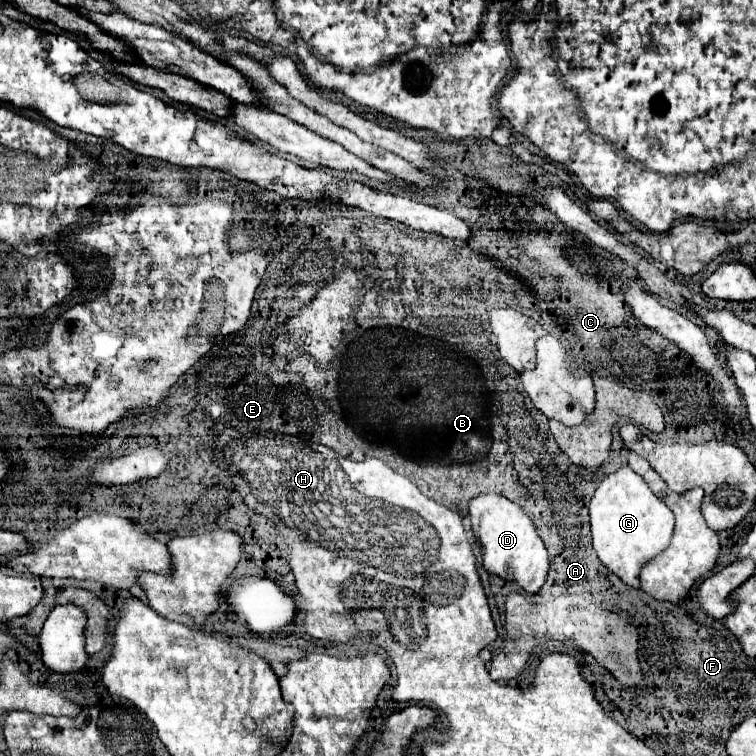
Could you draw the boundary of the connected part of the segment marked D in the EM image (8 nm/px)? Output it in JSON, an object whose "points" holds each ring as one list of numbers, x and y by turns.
{"points":[[479,494,469,502,469,518,473,534,483,552,483,566,501,578,515,580,525,592,539,592,549,572,549,554,537,528,525,510,503,494]]}

